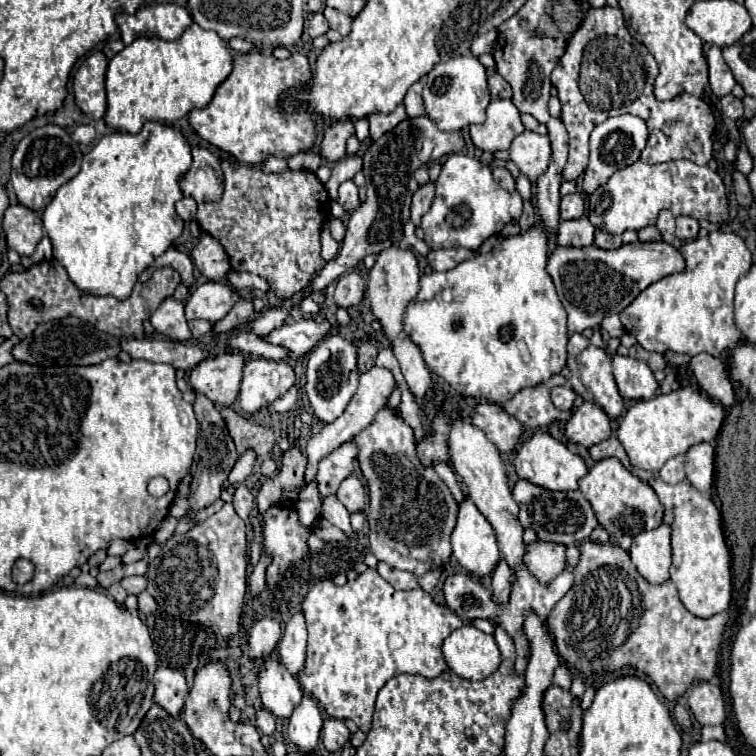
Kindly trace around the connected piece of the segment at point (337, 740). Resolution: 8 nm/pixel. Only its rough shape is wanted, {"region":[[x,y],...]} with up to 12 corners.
{"region":[[326,719],[322,743],[338,751],[350,739],[350,731],[340,719]]}

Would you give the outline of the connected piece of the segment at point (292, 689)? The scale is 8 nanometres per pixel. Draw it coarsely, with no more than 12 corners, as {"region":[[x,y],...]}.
{"region":[[270,657],[260,665],[264,709],[290,719],[304,695],[298,679]]}

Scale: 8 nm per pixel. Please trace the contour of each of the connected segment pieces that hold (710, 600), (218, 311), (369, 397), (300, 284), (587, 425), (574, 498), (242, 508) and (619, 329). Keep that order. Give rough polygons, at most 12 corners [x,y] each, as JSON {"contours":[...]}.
{"contours":[[[688,481],[650,487],[674,513],[670,579],[702,619],[732,599],[718,507]],[[228,283],[192,291],[186,319],[220,321],[242,299]],[[372,367],[342,417],[304,449],[306,483],[322,457],[366,429],[396,387],[392,371]],[[222,161],[196,221],[280,299],[326,265],[312,171]],[[580,403],[564,427],[572,443],[592,447],[612,435],[608,415]],[[518,479],[512,497],[540,541],[582,543],[598,525],[580,491]],[[238,485],[232,497],[236,513],[244,521],[256,505],[246,485]],[[616,313],[608,315],[600,327],[610,337],[622,337],[624,327]]]}

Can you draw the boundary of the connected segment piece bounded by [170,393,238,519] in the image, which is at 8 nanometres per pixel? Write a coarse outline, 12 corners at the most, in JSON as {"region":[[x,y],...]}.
{"region":[[196,393],[200,423],[190,495],[170,515],[190,517],[220,497],[238,459],[226,423]]}

